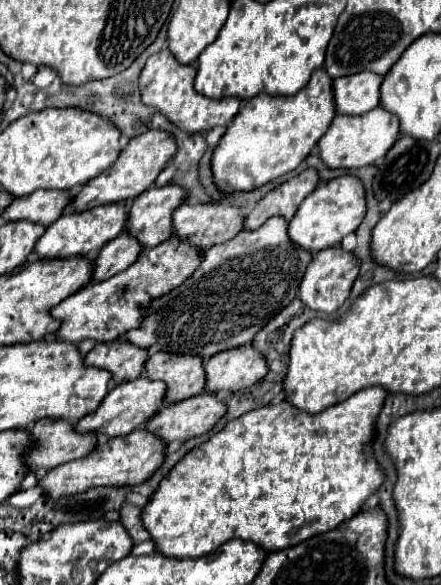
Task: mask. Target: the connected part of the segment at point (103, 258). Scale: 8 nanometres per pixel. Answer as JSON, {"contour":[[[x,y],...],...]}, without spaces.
{"contour":[[[121,232],[117,238],[107,242],[103,246],[103,250],[97,254],[97,258],[93,260],[91,282],[103,282],[103,280],[115,276],[117,272],[129,268],[137,260],[139,252],[141,252],[139,242],[133,236],[129,236],[127,232]]]}

